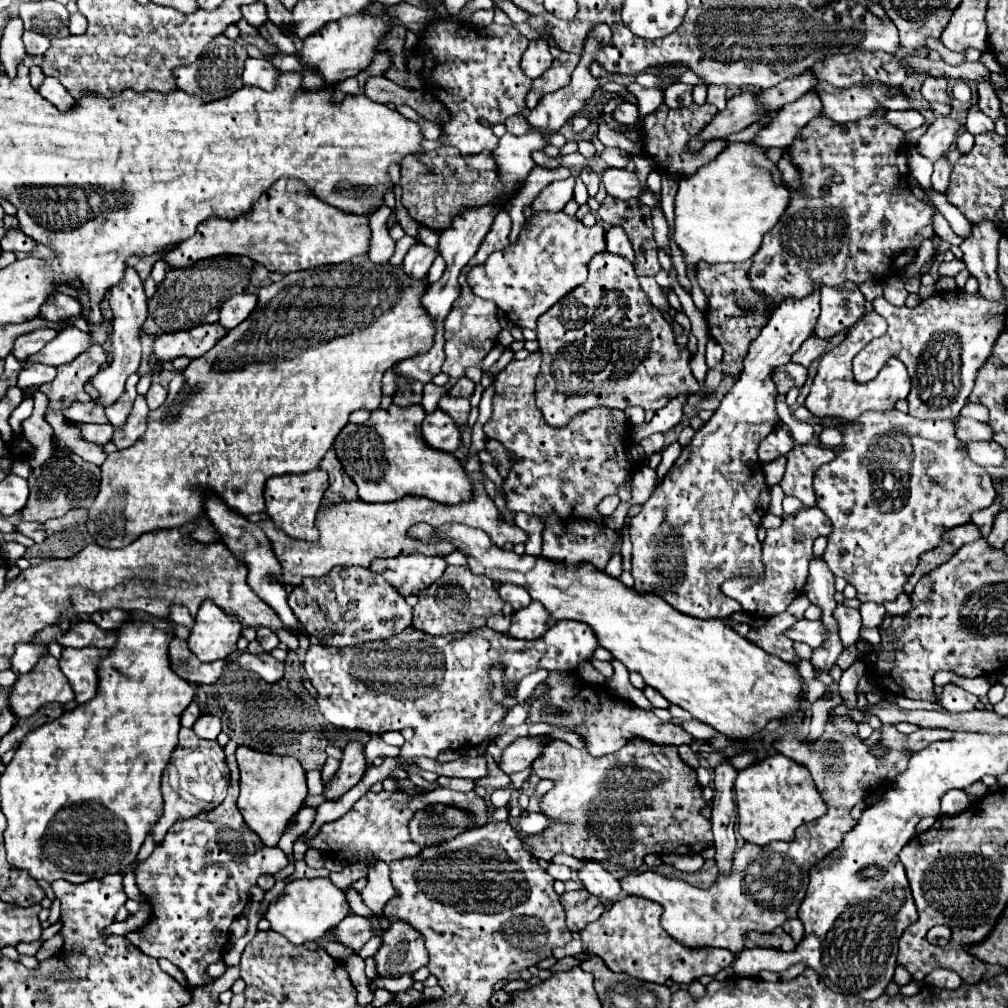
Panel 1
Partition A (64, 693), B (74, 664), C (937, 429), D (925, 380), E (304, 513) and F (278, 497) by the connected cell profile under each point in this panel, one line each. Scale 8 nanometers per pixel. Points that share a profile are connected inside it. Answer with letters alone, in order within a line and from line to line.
A
B
C
D
E F

